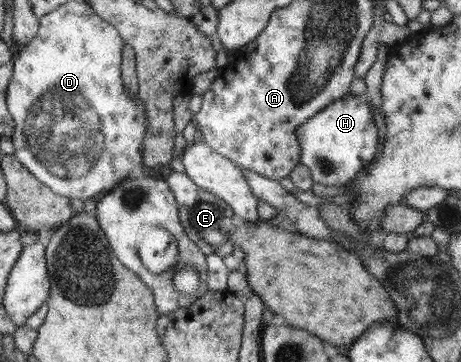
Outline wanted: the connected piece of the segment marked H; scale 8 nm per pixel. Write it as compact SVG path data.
M347 93L328 104L296 128L296 138L300 146L300 164L309 168L314 182L325 186L343 187L356 178L376 158L380 144L367 94Z

